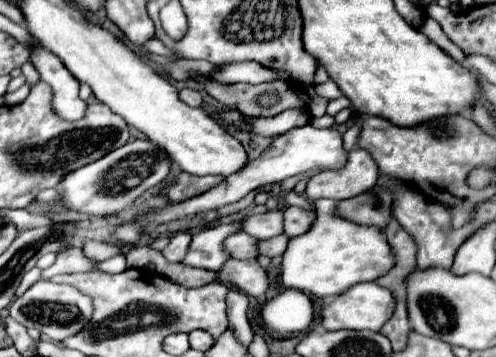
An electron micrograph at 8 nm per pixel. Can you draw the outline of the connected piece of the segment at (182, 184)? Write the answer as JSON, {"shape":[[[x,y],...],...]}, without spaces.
{"shape":[[[180,171],[172,185],[166,185],[160,189],[160,195],[164,195],[172,203],[178,203],[178,201],[190,199],[194,195],[208,191],[210,187],[218,185],[220,181],[224,181],[224,177],[210,177],[210,175],[208,177],[194,177],[194,175],[188,175],[186,171]]]}

